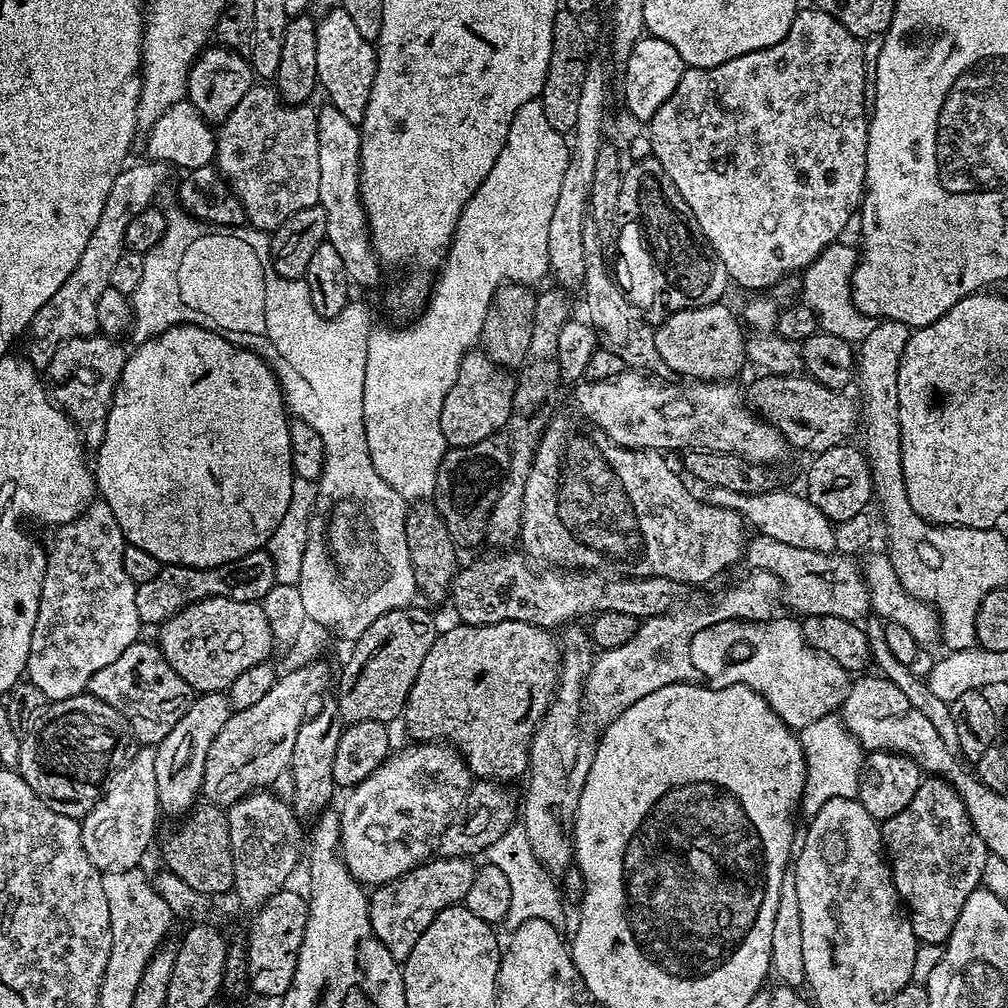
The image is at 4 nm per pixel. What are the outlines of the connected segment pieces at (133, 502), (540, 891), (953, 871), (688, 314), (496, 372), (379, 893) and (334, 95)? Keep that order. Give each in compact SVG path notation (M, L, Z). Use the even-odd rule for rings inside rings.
M174 324L165 332L152 336L145 344L136 344L133 349L125 359L120 379L116 381L116 389L112 391L104 437L95 449L96 460L94 456L96 491L99 499L104 500L110 510L114 510L114 519L125 541L142 546L142 550L146 550L146 554L154 554L161 565L188 564L192 568L212 568L216 564L225 564L251 552L261 551L286 513L294 477L288 429L290 416L286 411L284 393L280 391L280 384L272 368L257 352L241 348L219 332L211 332L197 324Z
M522 824L508 827L506 832L486 849L486 858L502 871L509 883L510 909L504 923L507 929L517 928L522 922L530 920L546 920L559 928L564 926L566 918L560 894L553 884L555 881L538 862Z
M929 775L921 779L914 798L910 798L910 806L906 806L902 814L894 814L894 818L880 824L880 834L892 866L896 892L907 911L917 941L920 944L943 945L954 930L954 922L958 922L958 914L962 914L966 898L970 898L974 889L981 887L984 867L990 855L988 847L974 830L964 800L947 779Z
M724 302L687 308L659 321L655 329L658 354L669 373L681 372L684 375L681 377L693 380L731 381L735 377L732 375L746 364L746 335L743 331L737 313L735 316Z
M465 355L460 361L458 376L454 386L446 394L446 402L442 402L442 434L449 446L461 448L480 442L482 438L497 435L507 429L510 410L514 402L516 381L509 369L499 365L491 356Z
M462 856L429 858L423 864L385 884L375 885L368 897L368 917L374 934L390 950L397 962L402 962L414 948L414 942L430 926L436 915L452 904L464 901L474 880L477 865Z
M342 7L327 9L324 17L316 20L316 38L318 40L318 62L316 79L319 87L328 95L327 103L342 113L350 122L359 126L366 114L366 102L374 86L376 73L376 50L373 41L362 38L350 14Z

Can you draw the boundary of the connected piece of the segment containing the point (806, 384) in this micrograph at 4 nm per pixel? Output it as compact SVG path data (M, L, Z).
M764 374L761 380L753 382L750 400L755 411L774 425L791 447L793 444L815 454L845 443L856 428L856 408L844 395L843 391L828 388L808 374Z

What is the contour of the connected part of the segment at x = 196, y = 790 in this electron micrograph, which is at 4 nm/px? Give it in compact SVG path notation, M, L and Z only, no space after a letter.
M223 691L199 693L180 713L180 720L174 726L174 730L170 730L170 734L166 734L166 738L162 738L162 742L155 745L154 774L158 782L161 813L184 814L197 803L196 796L198 800L204 783L204 763L208 751L218 730L226 726L229 715L230 705Z

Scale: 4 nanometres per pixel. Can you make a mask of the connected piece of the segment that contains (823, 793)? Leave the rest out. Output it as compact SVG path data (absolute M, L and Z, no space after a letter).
M829 714L818 718L818 722L810 722L810 726L799 729L798 735L806 762L804 797L800 799L799 811L811 818L822 810L826 802L830 802L830 798L857 799L860 767L864 765L866 752L848 733L839 715Z

